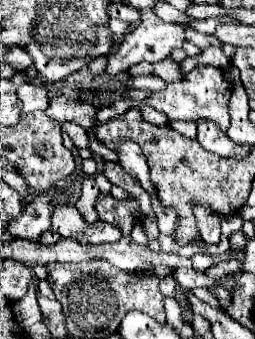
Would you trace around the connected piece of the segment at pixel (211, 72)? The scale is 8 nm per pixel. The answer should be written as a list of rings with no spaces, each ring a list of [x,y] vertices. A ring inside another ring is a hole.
[[[200,67],[194,69],[186,75],[186,79],[182,83],[174,83],[170,87],[166,87],[164,91],[156,91],[152,93],[152,97],[148,99],[148,105],[166,113],[170,121],[196,121],[196,119],[210,119],[214,121],[222,131],[226,131],[230,127],[230,113],[228,113],[228,99],[232,93],[232,85],[224,79],[224,73],[216,67]]]

